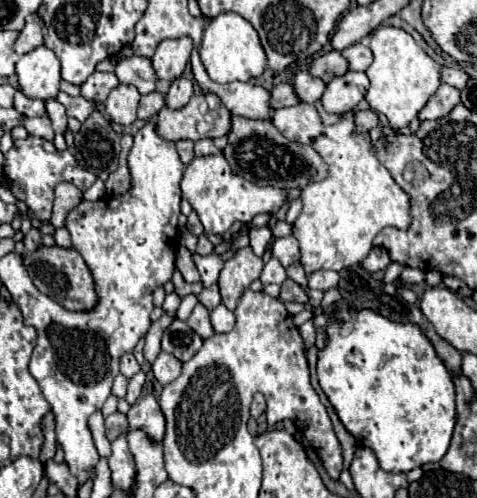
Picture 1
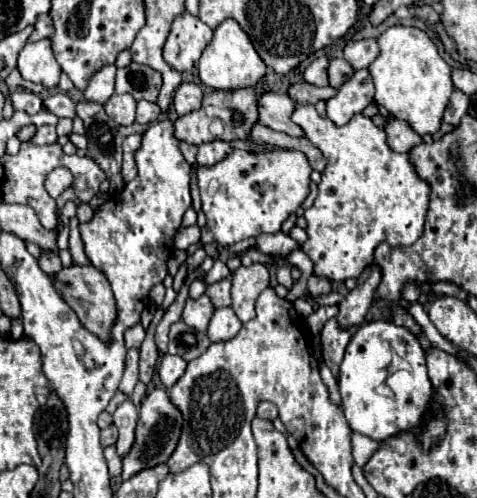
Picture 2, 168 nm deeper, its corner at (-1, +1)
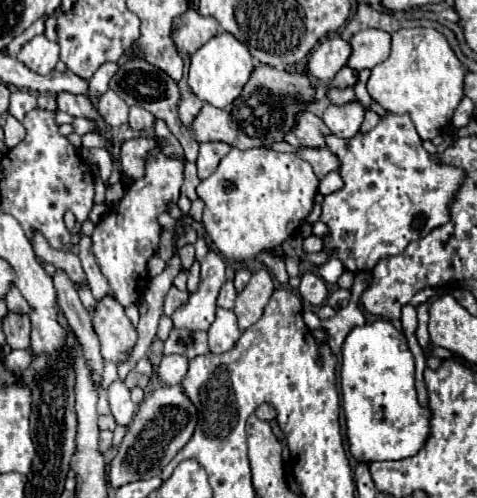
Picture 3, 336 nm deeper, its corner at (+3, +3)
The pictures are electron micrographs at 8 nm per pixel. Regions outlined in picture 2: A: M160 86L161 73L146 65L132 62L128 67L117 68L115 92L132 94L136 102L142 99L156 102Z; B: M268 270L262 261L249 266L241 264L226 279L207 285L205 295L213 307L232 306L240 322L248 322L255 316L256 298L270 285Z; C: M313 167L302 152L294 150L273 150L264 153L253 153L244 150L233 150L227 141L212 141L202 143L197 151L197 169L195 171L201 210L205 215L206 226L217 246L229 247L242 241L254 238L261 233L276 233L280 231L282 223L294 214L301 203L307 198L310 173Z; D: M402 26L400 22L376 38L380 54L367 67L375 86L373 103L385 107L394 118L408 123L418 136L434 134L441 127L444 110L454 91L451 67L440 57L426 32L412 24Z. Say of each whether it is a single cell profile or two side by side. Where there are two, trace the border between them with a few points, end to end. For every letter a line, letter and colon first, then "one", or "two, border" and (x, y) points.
A: one
B: two, border (229, 275), (230, 290), (231, 305)
C: two, border (232, 150), (211, 165), (197, 164)
D: one

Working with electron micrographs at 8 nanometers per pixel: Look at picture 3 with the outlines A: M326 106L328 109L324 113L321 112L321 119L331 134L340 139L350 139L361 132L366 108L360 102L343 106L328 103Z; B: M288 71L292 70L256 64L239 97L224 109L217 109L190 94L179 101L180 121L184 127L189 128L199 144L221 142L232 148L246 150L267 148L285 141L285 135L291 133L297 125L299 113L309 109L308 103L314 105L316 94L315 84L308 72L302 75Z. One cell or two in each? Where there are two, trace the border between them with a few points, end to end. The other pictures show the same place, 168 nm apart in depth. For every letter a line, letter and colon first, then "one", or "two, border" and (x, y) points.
A: one
B: two, border (205, 103), (193, 119), (190, 127)

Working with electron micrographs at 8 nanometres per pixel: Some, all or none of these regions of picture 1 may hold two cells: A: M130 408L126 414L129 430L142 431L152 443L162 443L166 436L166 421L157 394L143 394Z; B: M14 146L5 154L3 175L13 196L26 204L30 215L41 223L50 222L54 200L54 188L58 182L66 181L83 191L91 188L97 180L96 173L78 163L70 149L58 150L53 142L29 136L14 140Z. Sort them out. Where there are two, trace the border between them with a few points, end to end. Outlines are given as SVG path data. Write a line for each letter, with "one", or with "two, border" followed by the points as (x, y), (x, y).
A: one
B: one

